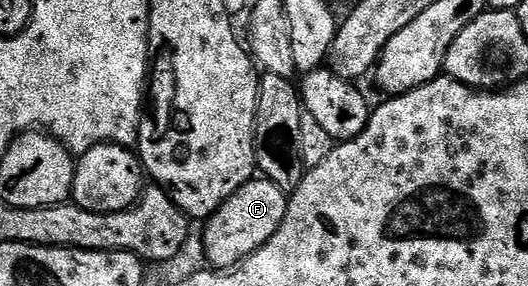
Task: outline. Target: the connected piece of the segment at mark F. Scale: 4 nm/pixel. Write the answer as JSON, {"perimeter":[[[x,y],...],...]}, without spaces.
{"perimeter":[[[262,179],[246,181],[216,213],[206,218],[203,253],[212,269],[233,269],[261,246],[269,243],[285,219],[289,197],[273,183]]]}

